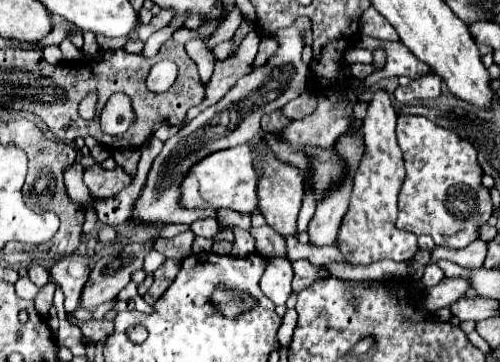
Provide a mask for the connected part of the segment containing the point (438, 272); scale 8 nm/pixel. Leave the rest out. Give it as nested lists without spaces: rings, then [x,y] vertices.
[[[431,263],[431,265],[425,267],[421,281],[423,281],[423,285],[425,285],[426,288],[430,288],[437,285],[444,277],[443,271],[437,267],[435,263]]]

